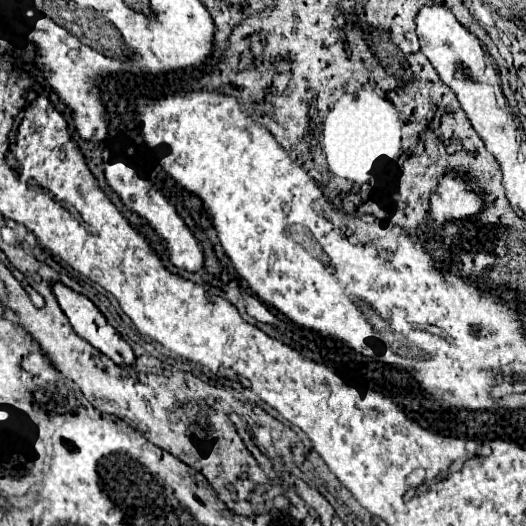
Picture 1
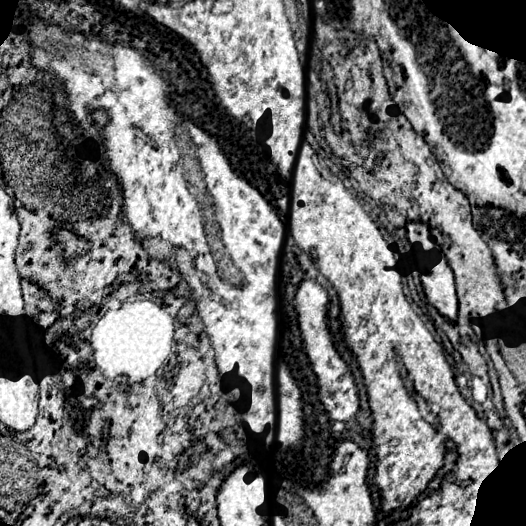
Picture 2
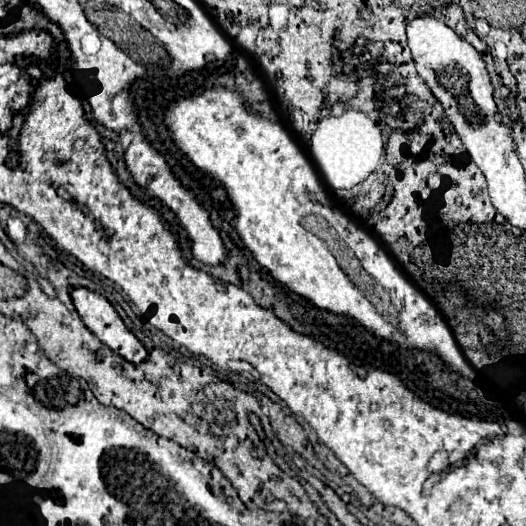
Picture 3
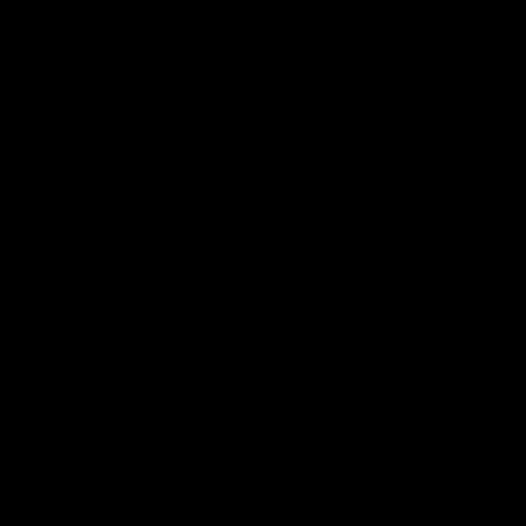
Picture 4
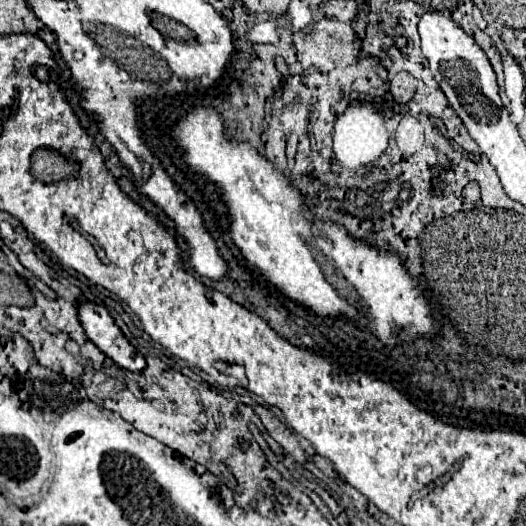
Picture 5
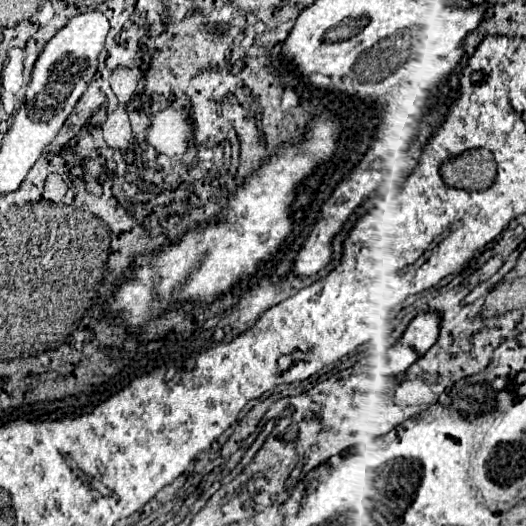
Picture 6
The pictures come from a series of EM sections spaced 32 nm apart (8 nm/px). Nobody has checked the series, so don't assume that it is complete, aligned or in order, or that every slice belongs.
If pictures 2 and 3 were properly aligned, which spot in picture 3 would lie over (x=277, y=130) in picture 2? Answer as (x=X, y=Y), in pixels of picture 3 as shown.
(x=326, y=377)

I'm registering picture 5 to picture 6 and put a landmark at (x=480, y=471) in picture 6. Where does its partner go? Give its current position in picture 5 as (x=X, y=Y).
(x=44, y=466)

